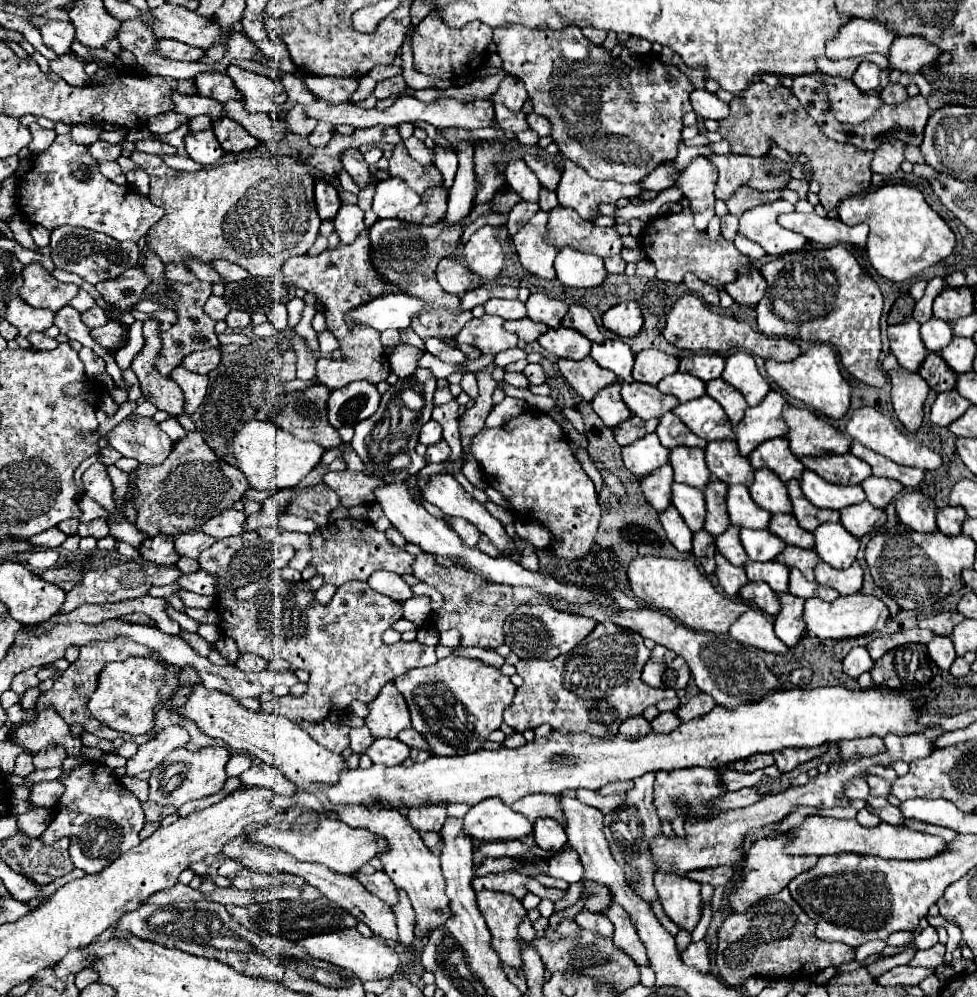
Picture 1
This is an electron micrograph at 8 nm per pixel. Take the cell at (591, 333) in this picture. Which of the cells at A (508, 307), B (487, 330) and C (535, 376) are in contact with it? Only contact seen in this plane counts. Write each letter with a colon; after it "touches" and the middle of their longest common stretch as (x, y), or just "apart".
A: apart
B: apart
C: apart

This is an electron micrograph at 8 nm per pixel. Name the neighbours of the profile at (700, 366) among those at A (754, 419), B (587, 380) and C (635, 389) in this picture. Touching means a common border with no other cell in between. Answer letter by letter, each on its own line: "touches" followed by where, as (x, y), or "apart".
A: apart
B: apart
C: apart

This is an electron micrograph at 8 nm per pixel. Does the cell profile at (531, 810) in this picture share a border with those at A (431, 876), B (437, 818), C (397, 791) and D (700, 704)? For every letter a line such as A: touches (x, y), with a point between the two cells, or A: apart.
A: apart
B: apart
C: touches (534, 793)
D: apart

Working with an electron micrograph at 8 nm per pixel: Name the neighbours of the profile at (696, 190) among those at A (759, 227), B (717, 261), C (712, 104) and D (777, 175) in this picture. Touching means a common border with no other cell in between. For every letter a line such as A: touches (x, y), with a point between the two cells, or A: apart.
A: apart
B: touches (694, 223)
C: apart
D: touches (717, 176)

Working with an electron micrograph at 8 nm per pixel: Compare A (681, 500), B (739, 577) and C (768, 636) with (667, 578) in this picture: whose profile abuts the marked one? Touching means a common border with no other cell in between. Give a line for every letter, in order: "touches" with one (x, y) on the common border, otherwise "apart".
A: apart
B: touches (729, 596)
C: touches (736, 619)

